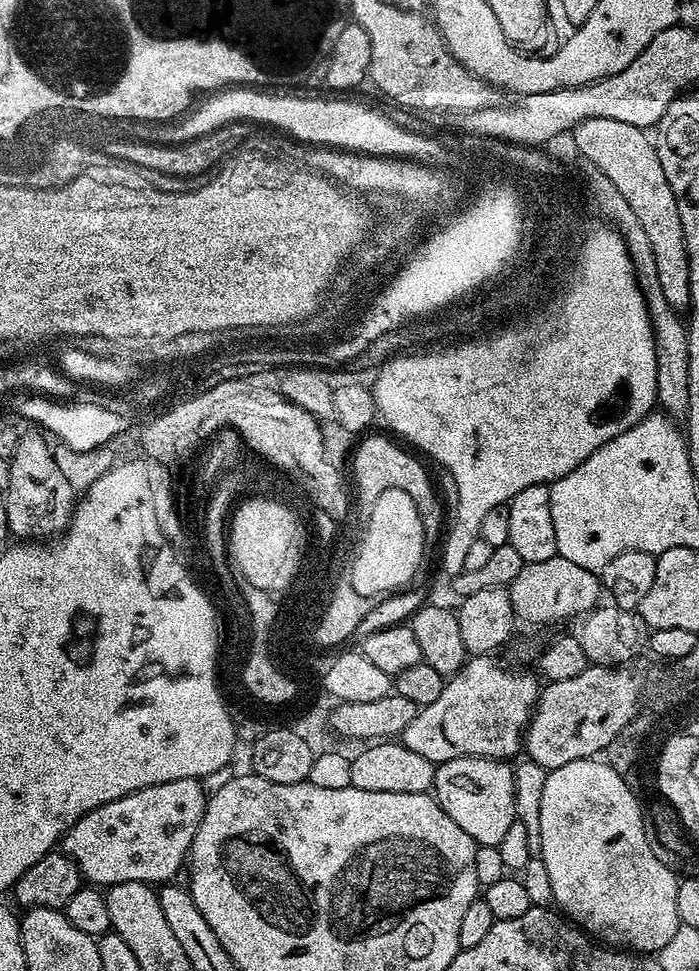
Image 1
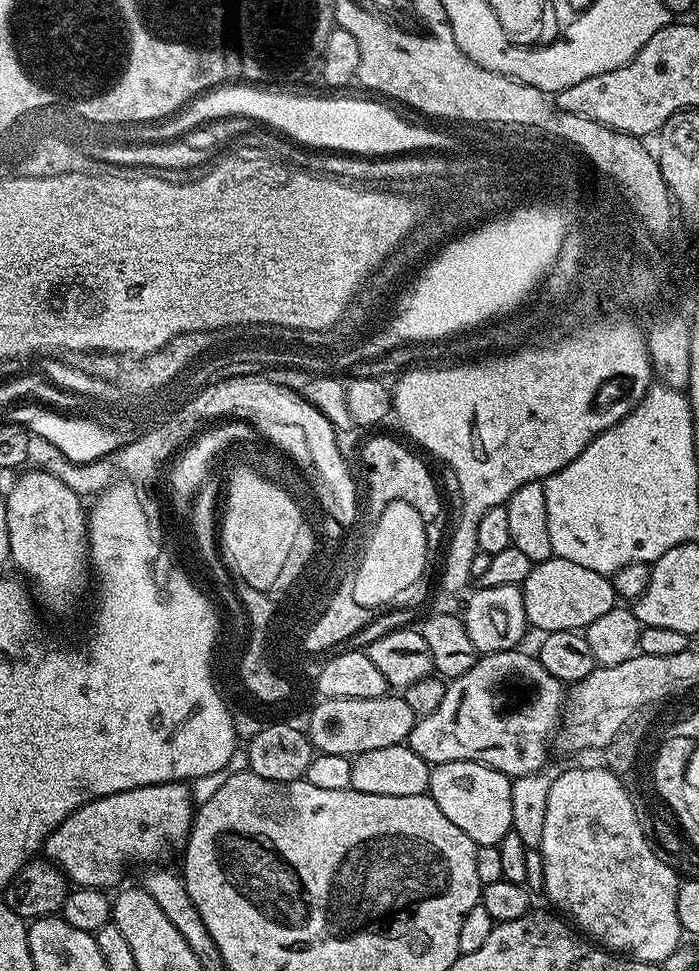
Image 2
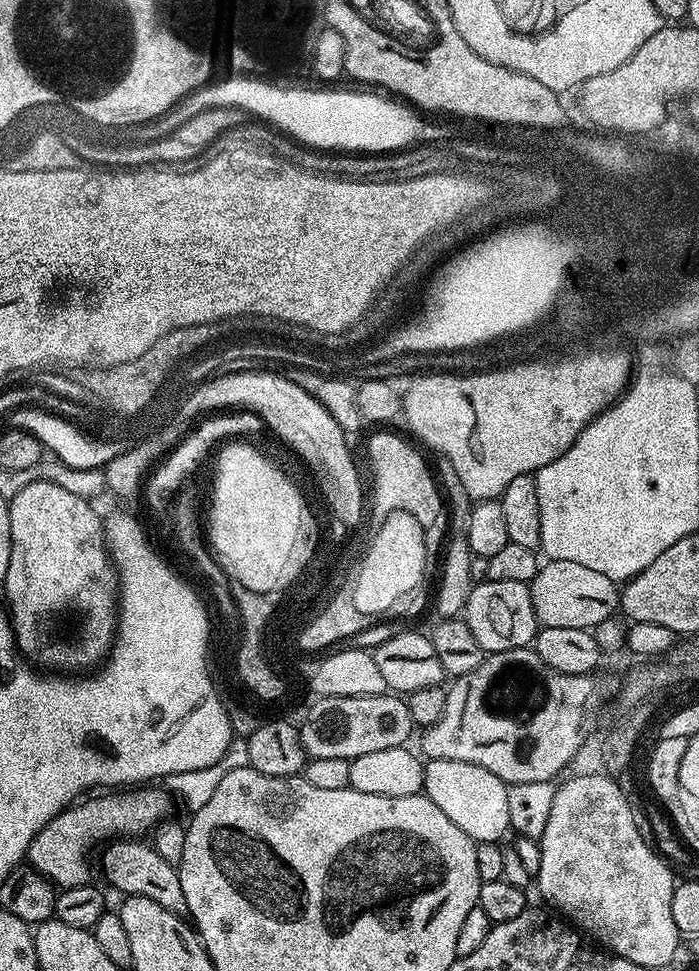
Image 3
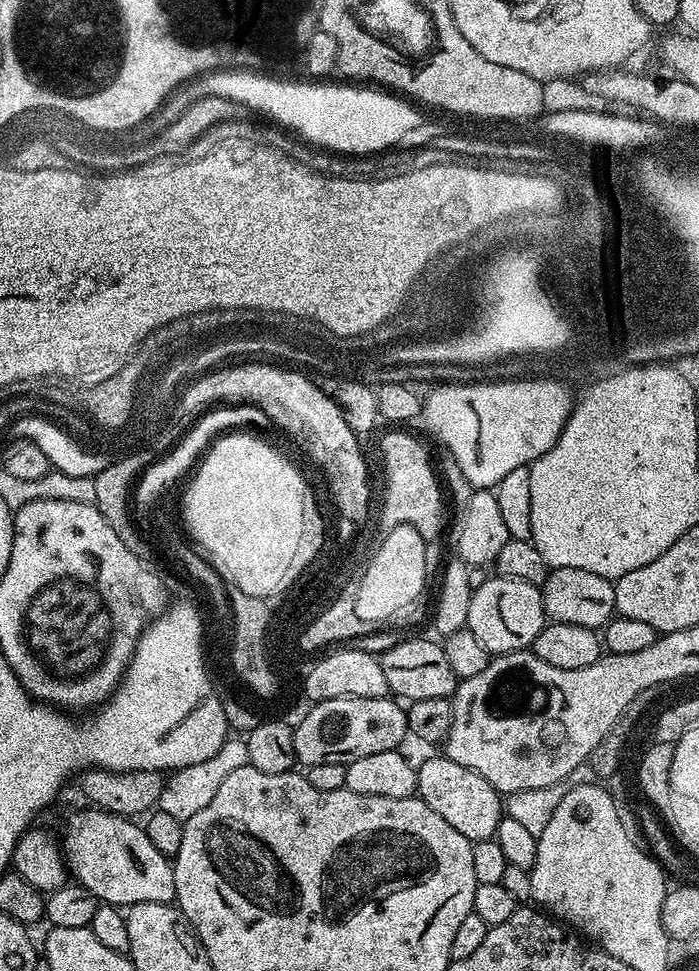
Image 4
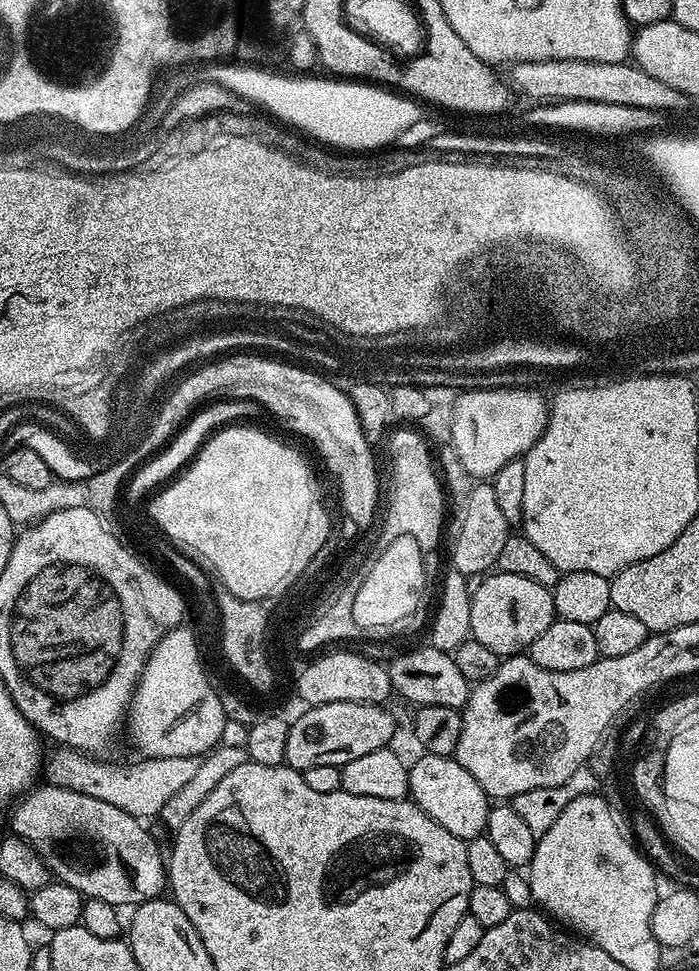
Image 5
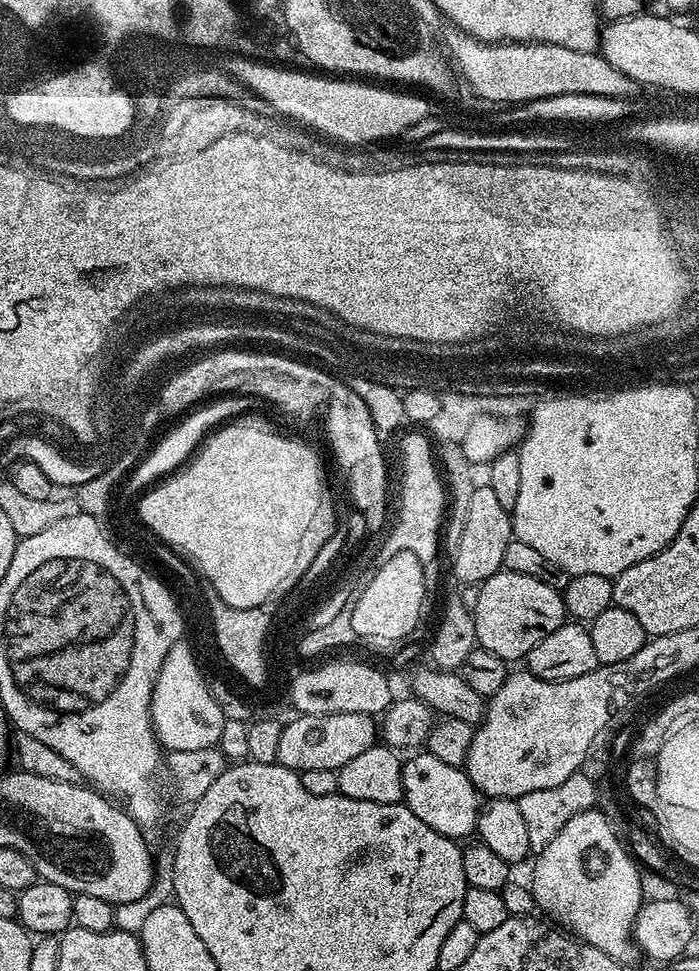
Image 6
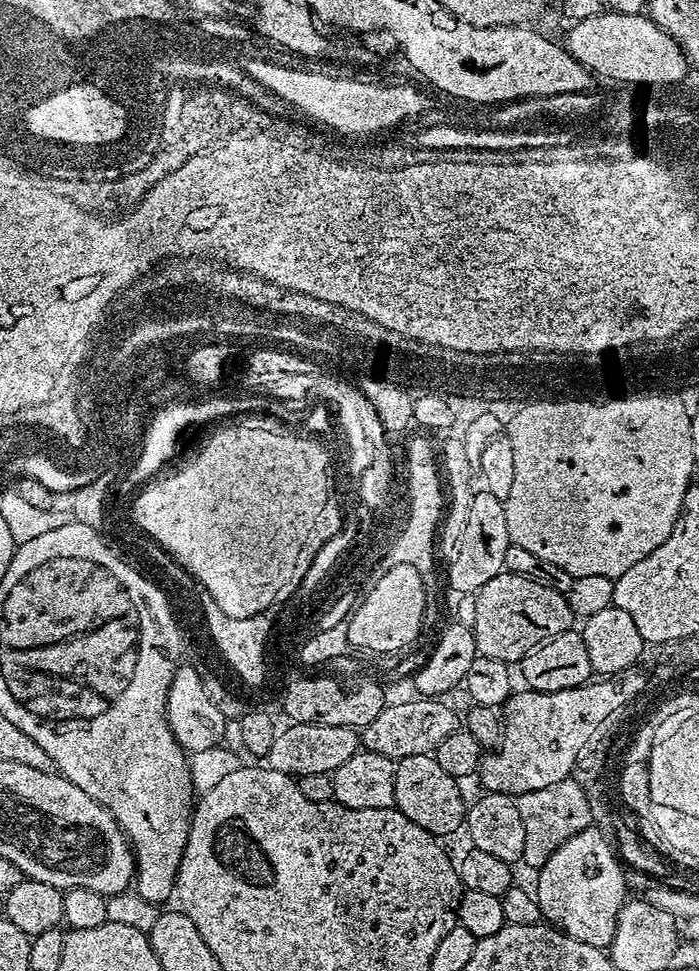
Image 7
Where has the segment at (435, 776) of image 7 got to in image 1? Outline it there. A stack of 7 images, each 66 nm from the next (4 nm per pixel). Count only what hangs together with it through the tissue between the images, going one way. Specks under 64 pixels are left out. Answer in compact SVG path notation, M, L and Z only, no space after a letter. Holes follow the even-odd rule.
M463 756L447 760L436 769L434 795L436 801L470 834L477 845L502 842L506 830L510 830L512 821L516 819L514 806L513 765L502 760L491 760L485 756Z

